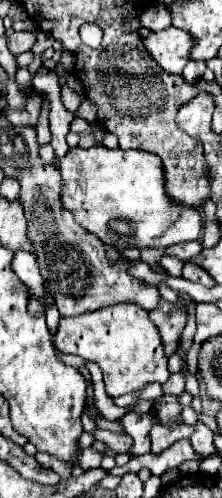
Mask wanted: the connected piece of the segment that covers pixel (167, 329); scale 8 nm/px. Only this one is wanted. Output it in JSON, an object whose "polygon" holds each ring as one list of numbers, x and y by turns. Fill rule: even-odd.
{"polygon":[[160,300,158,308,150,312,150,320,154,322,154,326,158,328,158,332,162,336,166,356,172,356,178,348,178,340,184,330,184,324,186,324,184,302,178,300,176,304,168,304,166,300]]}

